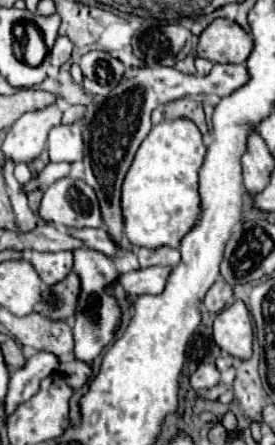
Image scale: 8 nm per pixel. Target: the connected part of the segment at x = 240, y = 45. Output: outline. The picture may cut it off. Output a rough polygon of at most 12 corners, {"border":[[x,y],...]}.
{"border":[[215,18],[199,36],[201,58],[245,64],[253,38]]}

